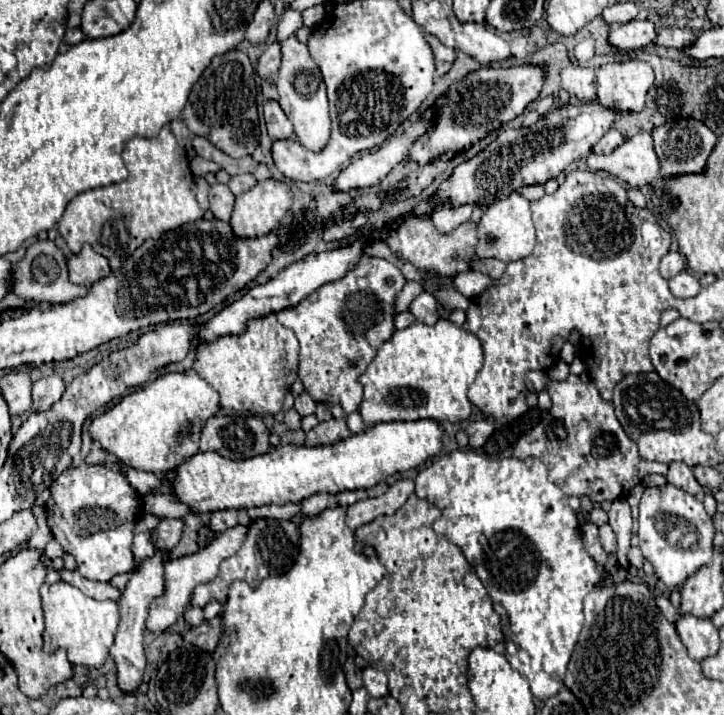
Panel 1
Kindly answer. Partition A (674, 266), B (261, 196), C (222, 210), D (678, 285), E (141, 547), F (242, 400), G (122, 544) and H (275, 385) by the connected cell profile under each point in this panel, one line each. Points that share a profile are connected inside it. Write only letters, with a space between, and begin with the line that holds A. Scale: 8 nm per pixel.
A
B
C
D
E
F H
G

